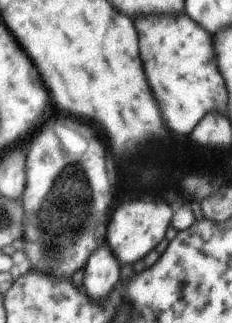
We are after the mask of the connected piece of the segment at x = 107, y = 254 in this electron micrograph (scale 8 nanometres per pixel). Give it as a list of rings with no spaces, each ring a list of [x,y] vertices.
[[[106,241],[99,243],[87,257],[82,285],[90,297],[104,299],[124,271]]]

